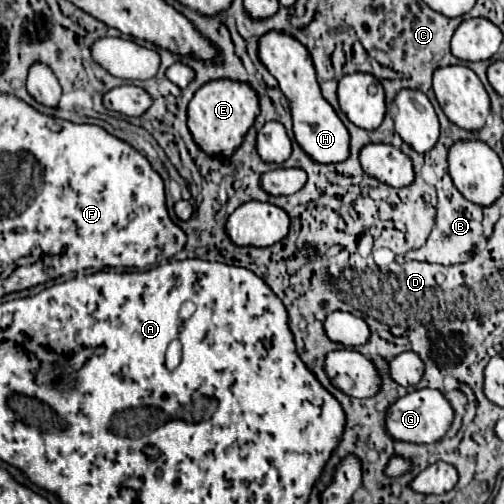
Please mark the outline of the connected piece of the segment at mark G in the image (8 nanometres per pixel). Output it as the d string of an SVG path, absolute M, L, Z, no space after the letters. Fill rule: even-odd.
M423 388L423 390L413 390L407 396L399 398L389 410L387 410L387 432L395 440L405 440L405 442L415 442L415 444L431 444L441 440L447 430L453 424L453 408L449 400L445 400L445 394L439 390Z

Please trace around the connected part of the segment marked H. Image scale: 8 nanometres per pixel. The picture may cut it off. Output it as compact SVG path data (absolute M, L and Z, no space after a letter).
M271 30L259 38L257 54L259 60L265 64L265 68L277 78L283 94L291 104L293 130L301 148L321 164L345 160L349 156L349 132L335 114L335 110L331 108L331 104L321 96L317 84L317 72L307 48L293 36L279 30Z

